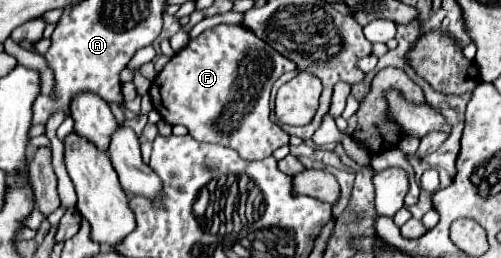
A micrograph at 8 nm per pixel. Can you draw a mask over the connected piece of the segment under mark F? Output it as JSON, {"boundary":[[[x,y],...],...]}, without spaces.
{"boundary":[[[222,23],[200,33],[166,63],[166,67],[152,81],[150,97],[152,97],[154,109],[162,115],[166,123],[184,125],[194,139],[230,147],[248,161],[264,159],[272,155],[274,149],[288,145],[290,141],[290,135],[282,131],[280,125],[270,121],[268,99],[270,99],[270,89],[274,81],[282,73],[292,69],[296,69],[296,65],[290,59],[282,57],[280,53],[274,53],[274,49],[268,47],[262,39],[258,39],[250,29],[242,25]]]}

